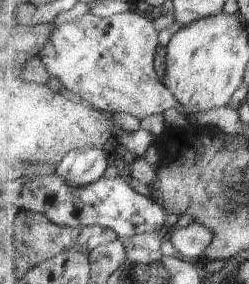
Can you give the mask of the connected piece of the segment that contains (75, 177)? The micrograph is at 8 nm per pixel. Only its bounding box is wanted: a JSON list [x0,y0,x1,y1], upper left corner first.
[56,148,111,186]

